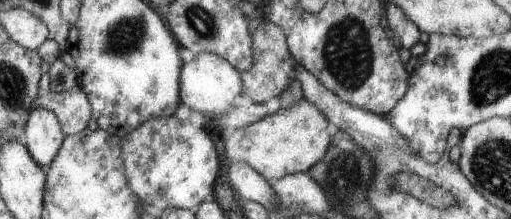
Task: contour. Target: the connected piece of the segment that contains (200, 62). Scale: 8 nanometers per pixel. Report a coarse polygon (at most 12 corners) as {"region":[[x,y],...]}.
{"region":[[200,52],[182,68],[181,101],[215,119],[244,80],[230,61]]}

